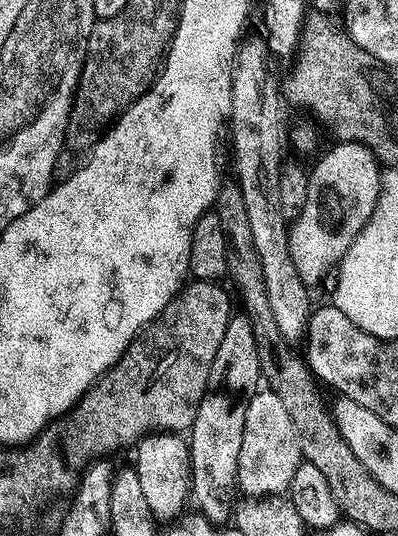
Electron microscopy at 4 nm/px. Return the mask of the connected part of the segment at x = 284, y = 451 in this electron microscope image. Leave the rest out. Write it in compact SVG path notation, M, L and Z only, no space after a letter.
M270 390L257 391L246 406L246 426L242 430L242 450L238 450L236 483L248 496L279 496L287 493L294 470L302 462L298 430L290 422L290 413L282 406L278 394Z

